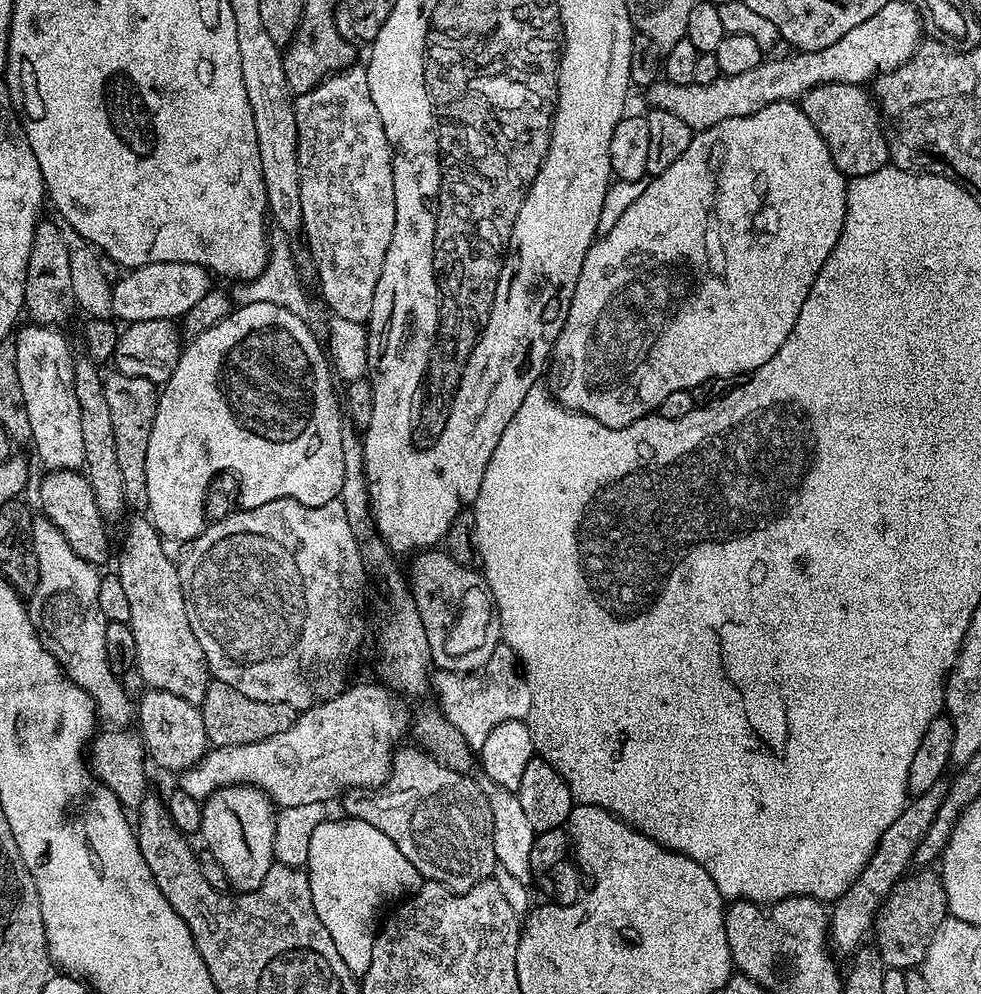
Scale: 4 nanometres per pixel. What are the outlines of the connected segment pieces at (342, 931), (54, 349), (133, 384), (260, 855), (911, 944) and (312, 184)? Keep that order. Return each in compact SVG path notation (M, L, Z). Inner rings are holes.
M325 818L310 835L306 871L310 894L314 898L314 910L318 910L322 926L326 926L330 938L334 938L334 947L338 949L342 962L346 962L353 976L360 978L366 970L370 970L372 947L378 935L378 925L381 923L380 911L387 904L395 905L413 895L420 887L422 877L386 834L382 834L368 822L351 818L341 819Z
M35 322L29 325L29 328L21 327L15 333L14 343L18 354L18 378L22 382L22 394L26 398L26 414L30 418L31 443L36 444L36 452L44 459L45 469L83 469L86 445L82 443L82 414L78 406L78 398L74 394L74 370L72 369L74 355L72 356L63 334L60 333L63 331Z
M117 371L111 375L104 381L104 390L106 403L110 406L110 419L114 421L114 446L118 446L118 467L122 470L124 499L129 509L144 510L148 507L146 450L150 446L150 430L154 430L158 384L154 380L127 376Z
M229 784L227 788L220 788L214 795L203 801L203 816L201 818L200 832L206 843L206 851L218 858L218 866L222 866L224 879L229 885L250 893L262 885L262 878L270 870L274 862L275 819L274 805L258 788L247 784Z
M932 870L916 871L920 872L905 875L892 889L874 921L874 946L880 951L882 962L890 968L912 970L923 965L938 926L948 916L948 903L939 875Z
M363 67L345 68L320 81L309 92L301 92L295 97L296 121L298 122L298 162L300 163L300 181L302 182L302 214L304 215L303 235L308 235L308 248L316 255L316 272L320 275L320 292L328 303L332 316L341 316L351 322L364 324L372 313L374 306L374 290L378 290L378 278L382 278L382 266L386 262L386 250L390 250L390 242L394 238L394 218L396 203L394 202L394 170L392 169L392 144L386 138L386 130L382 126L382 118L378 114L374 102L370 98L368 73Z

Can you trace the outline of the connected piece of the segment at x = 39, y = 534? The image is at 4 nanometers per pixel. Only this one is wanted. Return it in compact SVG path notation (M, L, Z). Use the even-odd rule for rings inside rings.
M43 514L32 518L32 549L38 570L36 588L27 601L32 625L47 647L56 651L56 661L64 673L92 699L99 719L109 720L112 726L131 725L134 700L123 692L121 681L106 658L108 621L98 606L101 573L97 565L83 560L70 546L62 530Z

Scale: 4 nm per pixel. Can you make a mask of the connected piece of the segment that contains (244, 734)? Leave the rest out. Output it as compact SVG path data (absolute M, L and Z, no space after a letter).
M213 679L206 690L204 701L199 704L202 722L206 726L209 745L218 748L242 746L262 742L266 738L274 738L274 734L282 734L296 720L297 709L282 702L258 702L258 698L246 698L246 694L238 694L221 680Z

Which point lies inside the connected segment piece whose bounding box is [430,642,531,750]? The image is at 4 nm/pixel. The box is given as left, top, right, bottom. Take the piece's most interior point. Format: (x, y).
(474, 703)

